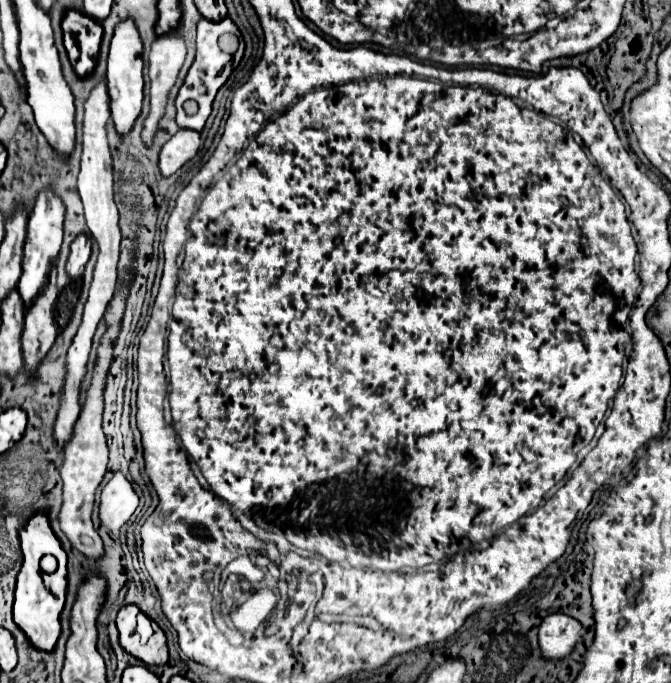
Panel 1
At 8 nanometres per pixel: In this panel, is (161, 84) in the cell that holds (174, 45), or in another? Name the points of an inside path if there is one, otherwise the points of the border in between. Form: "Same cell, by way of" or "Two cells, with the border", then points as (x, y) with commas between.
Same cell, by way of (170, 65)

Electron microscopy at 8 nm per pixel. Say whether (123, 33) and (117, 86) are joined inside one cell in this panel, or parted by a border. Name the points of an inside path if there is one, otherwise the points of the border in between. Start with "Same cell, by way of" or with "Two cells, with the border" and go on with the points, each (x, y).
Same cell, by way of (121, 60)

